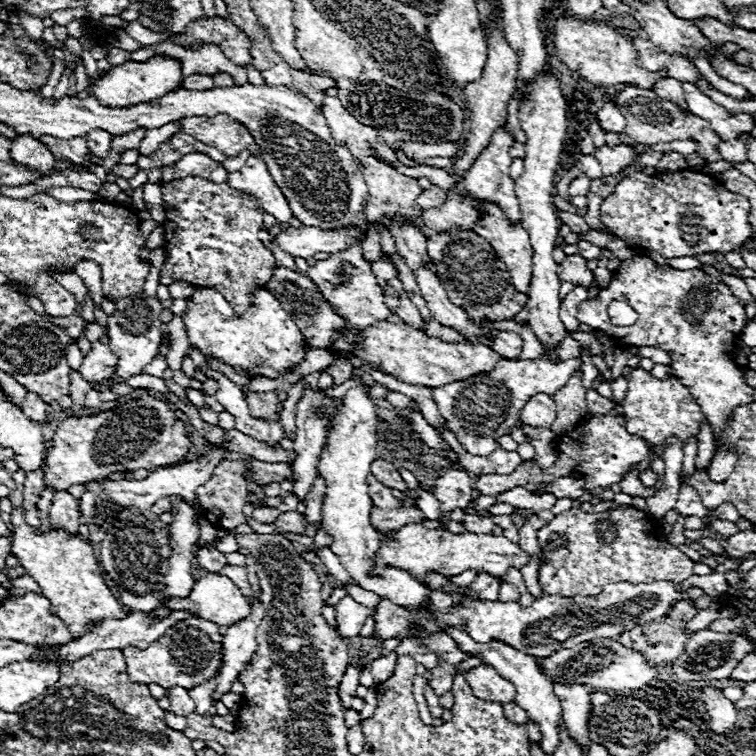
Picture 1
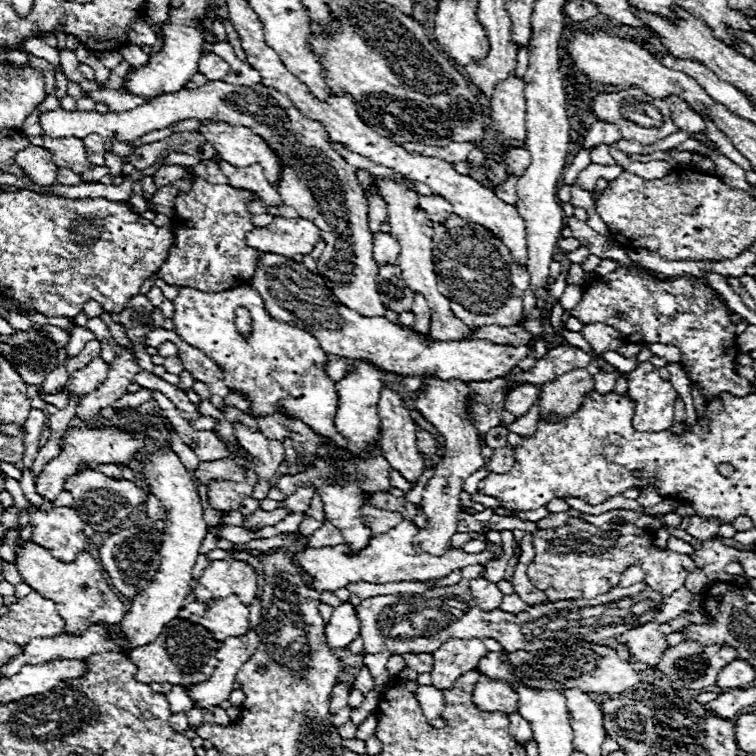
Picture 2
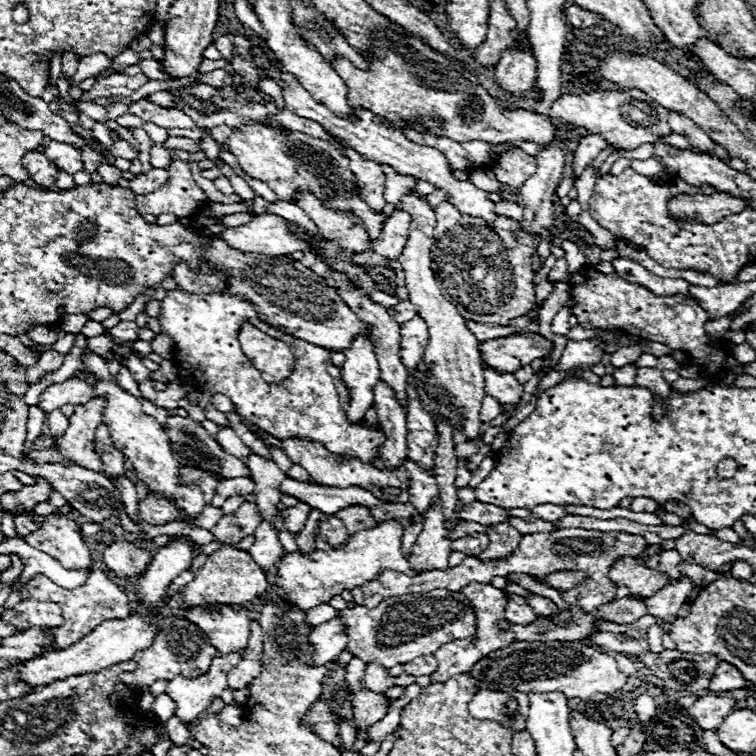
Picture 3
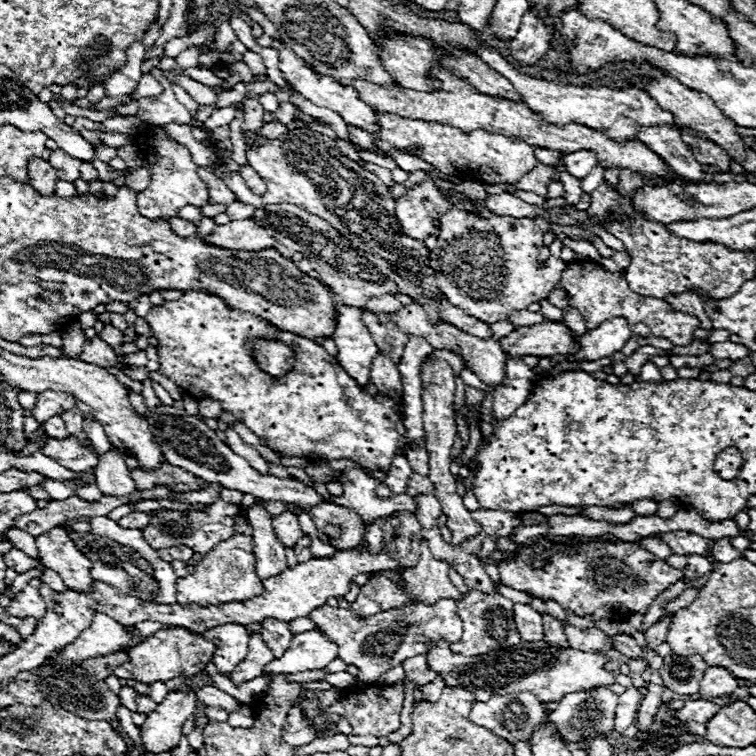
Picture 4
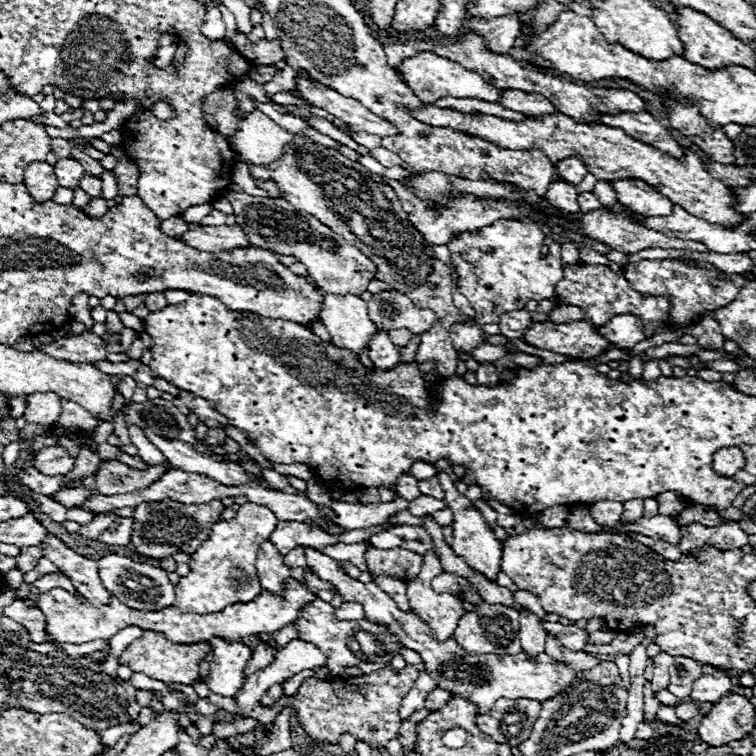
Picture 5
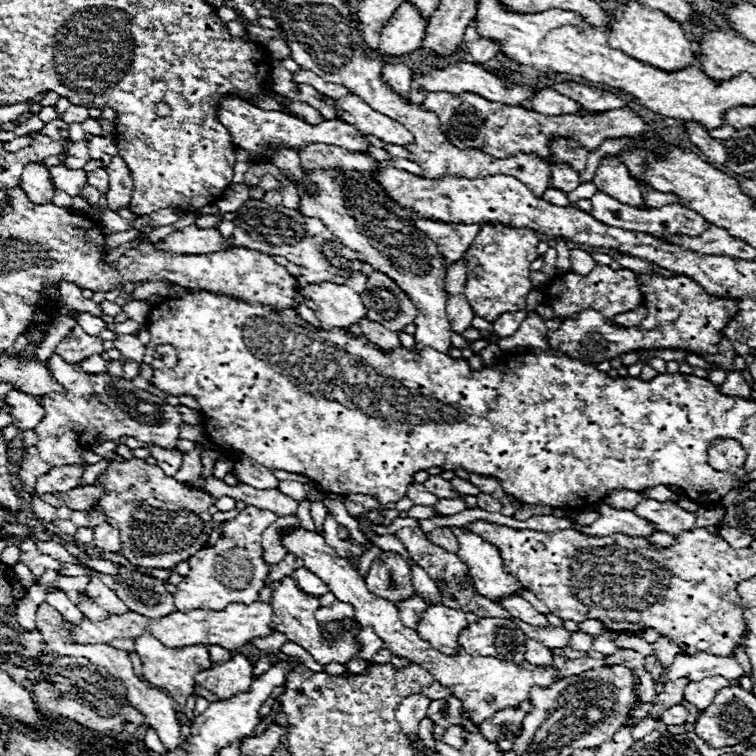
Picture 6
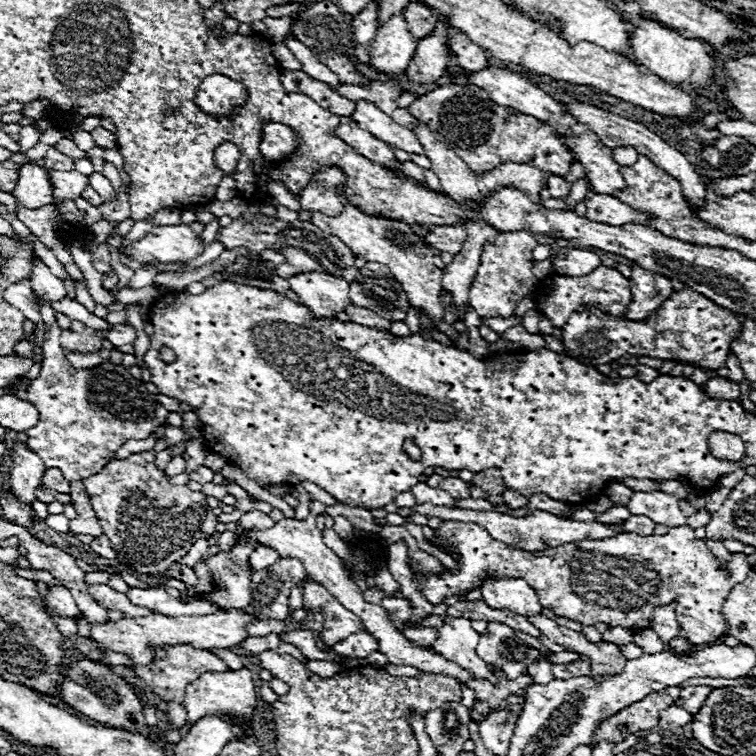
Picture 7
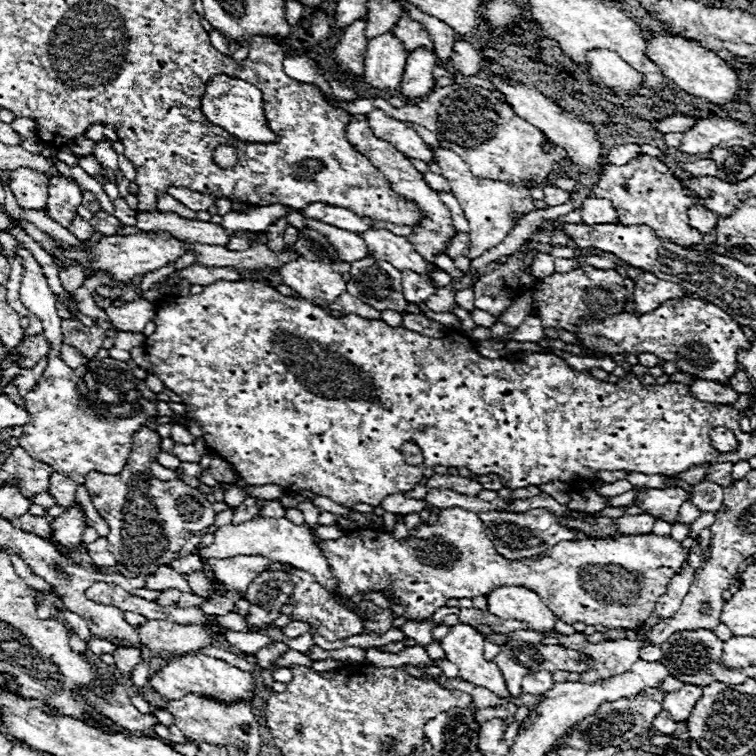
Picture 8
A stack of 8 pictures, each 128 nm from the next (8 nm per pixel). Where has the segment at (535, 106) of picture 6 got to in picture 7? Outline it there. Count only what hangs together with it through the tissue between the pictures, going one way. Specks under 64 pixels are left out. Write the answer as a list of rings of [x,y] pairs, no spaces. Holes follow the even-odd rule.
[[[580,100],[566,102],[564,108],[566,108],[566,112],[570,112],[580,124],[586,124],[588,128],[592,128],[592,130],[600,136],[602,144],[610,146],[612,150],[614,150],[614,148],[622,148],[622,146],[624,146],[624,148],[628,148],[628,146],[636,148],[638,154],[648,156],[654,164],[658,164],[658,168],[662,168],[666,174],[674,176],[674,178],[680,182],[682,194],[684,194],[688,200],[698,202],[698,204],[704,202],[704,194],[706,194],[706,192],[704,192],[704,186],[702,186],[700,176],[696,174],[694,166],[684,158],[684,154],[680,154],[676,148],[668,146],[658,134],[654,134],[652,130],[648,130],[644,124],[634,122],[634,120],[628,120],[628,118],[624,118],[624,116],[618,116],[618,114],[612,114],[612,112],[602,110],[602,108],[598,108],[598,106],[592,106],[592,104],[588,104],[588,102],[580,102]]]

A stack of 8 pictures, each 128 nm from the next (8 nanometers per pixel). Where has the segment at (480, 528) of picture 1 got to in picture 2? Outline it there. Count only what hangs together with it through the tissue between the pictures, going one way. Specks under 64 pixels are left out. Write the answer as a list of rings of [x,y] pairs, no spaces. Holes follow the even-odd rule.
[[[492,516],[492,520],[486,522],[486,532],[488,530],[524,530],[524,532],[534,532],[536,530],[536,524],[532,522],[524,522],[524,520],[518,520],[518,518],[512,518],[512,516]]]

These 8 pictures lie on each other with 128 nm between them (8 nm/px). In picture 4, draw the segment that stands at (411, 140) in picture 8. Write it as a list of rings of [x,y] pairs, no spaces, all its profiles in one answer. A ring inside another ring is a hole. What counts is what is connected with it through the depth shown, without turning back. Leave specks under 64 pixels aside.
[[[274,40],[274,42],[272,42],[272,48],[278,50],[278,56],[280,56],[280,64],[278,64],[278,66],[280,66],[280,72],[284,74],[284,80],[286,80],[290,86],[294,86],[298,94],[302,94],[306,100],[310,100],[310,102],[316,104],[316,106],[324,106],[324,108],[334,110],[338,116],[344,118],[346,124],[364,128],[364,130],[368,130],[368,132],[376,132],[376,130],[378,130],[374,112],[358,98],[358,94],[356,94],[356,90],[354,90],[352,86],[342,86],[342,84],[338,84],[334,78],[330,78],[330,76],[322,76],[322,74],[314,72],[304,60],[300,60],[300,58],[288,48],[288,44],[284,44],[284,42],[280,42],[280,40]]]

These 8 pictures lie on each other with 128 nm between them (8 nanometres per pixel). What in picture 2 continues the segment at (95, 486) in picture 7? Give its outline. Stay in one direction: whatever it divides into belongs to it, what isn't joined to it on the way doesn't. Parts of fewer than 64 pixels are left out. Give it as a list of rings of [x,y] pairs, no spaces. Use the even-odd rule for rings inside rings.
[[[276,508],[276,510],[272,510],[272,512],[264,512],[264,510],[256,510],[252,516],[250,516],[250,520],[254,520],[254,524],[258,524],[258,526],[274,526],[274,524],[278,524],[280,520],[284,520],[286,516],[290,514],[290,510],[288,508]]]

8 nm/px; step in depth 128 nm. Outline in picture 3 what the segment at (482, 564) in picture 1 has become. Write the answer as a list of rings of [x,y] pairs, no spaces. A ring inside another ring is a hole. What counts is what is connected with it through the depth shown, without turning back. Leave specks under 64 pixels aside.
[[[388,520],[372,530],[358,532],[356,536],[348,538],[348,544],[334,548],[330,552],[312,550],[310,554],[300,554],[300,552],[288,554],[280,562],[274,586],[260,598],[270,600],[278,594],[284,594],[292,604],[296,604],[300,610],[306,612],[314,606],[328,604],[328,600],[332,596],[338,596],[340,590],[352,590],[370,580],[376,580],[380,570],[394,570],[414,576],[422,574],[414,572],[408,564],[408,558],[402,554],[402,534],[404,534],[402,524],[398,520]]]

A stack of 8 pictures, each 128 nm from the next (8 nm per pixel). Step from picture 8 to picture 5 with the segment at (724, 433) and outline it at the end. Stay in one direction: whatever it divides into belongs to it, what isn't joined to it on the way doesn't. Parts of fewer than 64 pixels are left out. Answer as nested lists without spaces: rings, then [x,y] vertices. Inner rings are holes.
[[[720,448],[714,454],[714,470],[722,476],[734,476],[744,468],[744,456],[738,448]]]

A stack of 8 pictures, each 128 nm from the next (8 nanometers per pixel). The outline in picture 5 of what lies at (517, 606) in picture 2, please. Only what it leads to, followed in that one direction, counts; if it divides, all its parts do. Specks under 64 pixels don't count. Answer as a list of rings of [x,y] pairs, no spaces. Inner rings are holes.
[[[522,610],[522,632],[518,632],[520,642],[522,642],[522,650],[526,650],[530,656],[538,656],[540,652],[544,652],[546,646],[546,632],[542,632],[540,624],[542,620],[530,612],[530,610]]]

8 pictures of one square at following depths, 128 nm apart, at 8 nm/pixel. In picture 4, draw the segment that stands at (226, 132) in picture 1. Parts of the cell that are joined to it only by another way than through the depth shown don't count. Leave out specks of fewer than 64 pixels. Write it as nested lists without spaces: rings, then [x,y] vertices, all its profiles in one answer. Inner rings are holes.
[[[288,130],[280,140],[268,140],[258,148],[246,146],[246,158],[250,168],[268,186],[270,196],[266,196],[264,204],[296,204],[338,228],[338,232],[342,232],[356,248],[380,254],[394,266],[394,274],[398,276],[394,282],[402,294],[408,294],[410,298],[422,294],[442,296],[434,280],[434,270],[428,266],[428,248],[424,242],[404,236],[396,222],[396,202],[390,198],[388,186],[354,160],[342,156],[330,136],[318,132],[316,138],[316,134],[308,130]]]

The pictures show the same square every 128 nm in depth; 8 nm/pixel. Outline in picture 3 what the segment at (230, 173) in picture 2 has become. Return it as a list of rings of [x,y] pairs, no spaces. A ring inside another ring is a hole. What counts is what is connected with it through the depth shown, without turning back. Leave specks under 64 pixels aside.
[[[138,100],[130,106],[130,114],[140,116],[146,122],[152,122],[162,128],[194,128],[194,122],[190,116],[186,116],[182,110],[168,110],[162,106],[156,106],[148,100]]]

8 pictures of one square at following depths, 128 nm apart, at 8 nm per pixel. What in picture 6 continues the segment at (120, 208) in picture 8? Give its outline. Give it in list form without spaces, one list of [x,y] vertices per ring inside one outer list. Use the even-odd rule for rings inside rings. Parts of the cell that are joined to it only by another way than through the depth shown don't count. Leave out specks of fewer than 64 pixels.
[[[96,168],[96,170],[88,172],[88,184],[98,188],[102,194],[106,194],[106,190],[108,190],[108,172],[104,168]]]

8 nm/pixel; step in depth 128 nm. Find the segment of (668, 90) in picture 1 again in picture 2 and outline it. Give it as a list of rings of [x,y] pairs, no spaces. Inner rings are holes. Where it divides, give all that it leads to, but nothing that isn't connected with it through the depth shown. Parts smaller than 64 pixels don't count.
[[[666,96],[666,104],[670,106],[672,120],[680,130],[686,130],[686,132],[704,132],[706,130],[702,118],[696,116],[696,112],[680,96]]]

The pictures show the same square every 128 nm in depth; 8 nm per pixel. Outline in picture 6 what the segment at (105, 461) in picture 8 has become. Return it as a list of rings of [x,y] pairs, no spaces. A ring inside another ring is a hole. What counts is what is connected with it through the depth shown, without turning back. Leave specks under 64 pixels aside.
[[[52,354],[48,358],[48,368],[52,376],[66,388],[64,394],[60,392],[50,392],[42,396],[42,404],[46,408],[46,416],[42,424],[38,424],[36,434],[38,434],[38,450],[42,460],[54,464],[54,466],[70,466],[70,464],[86,464],[80,458],[80,452],[86,452],[90,444],[102,442],[102,440],[118,440],[120,436],[132,436],[138,442],[144,444],[154,444],[160,448],[176,448],[178,450],[178,440],[180,440],[180,426],[182,426],[182,416],[172,404],[164,404],[162,398],[148,394],[146,390],[140,390],[132,384],[132,380],[114,380],[108,374],[86,374],[86,372],[76,372],[72,364],[64,362],[58,354]],[[86,396],[92,396],[92,400],[86,400]],[[80,436],[80,442],[78,442]]]

